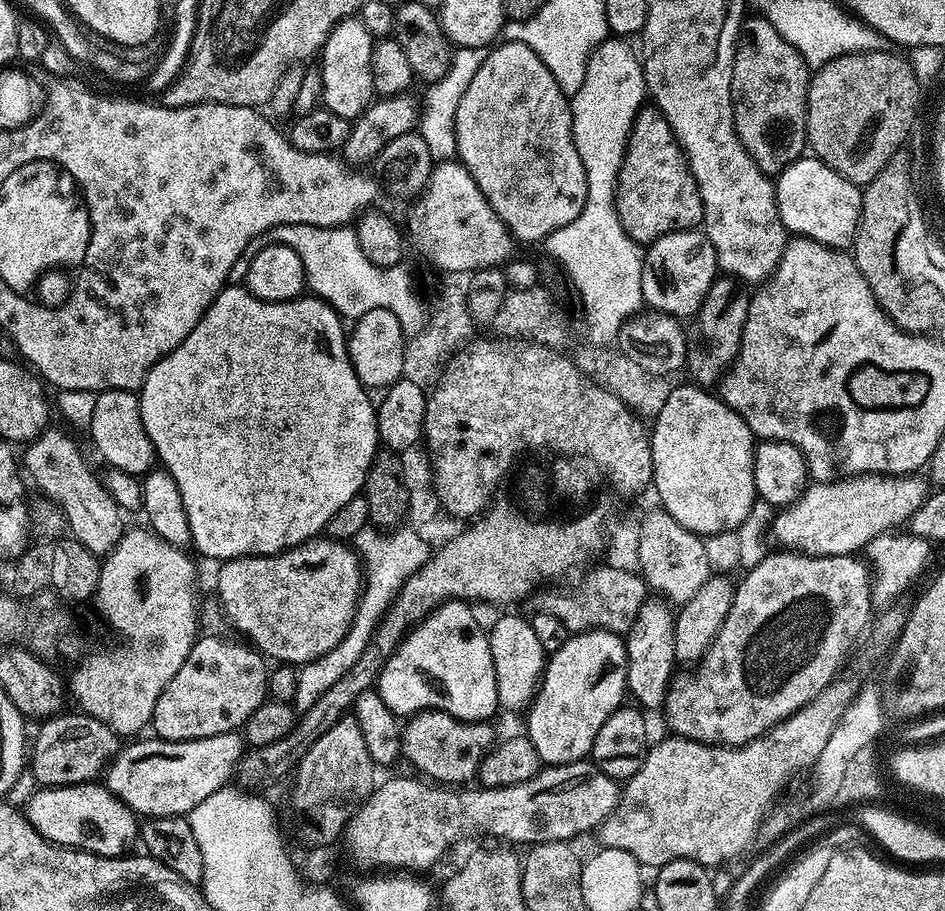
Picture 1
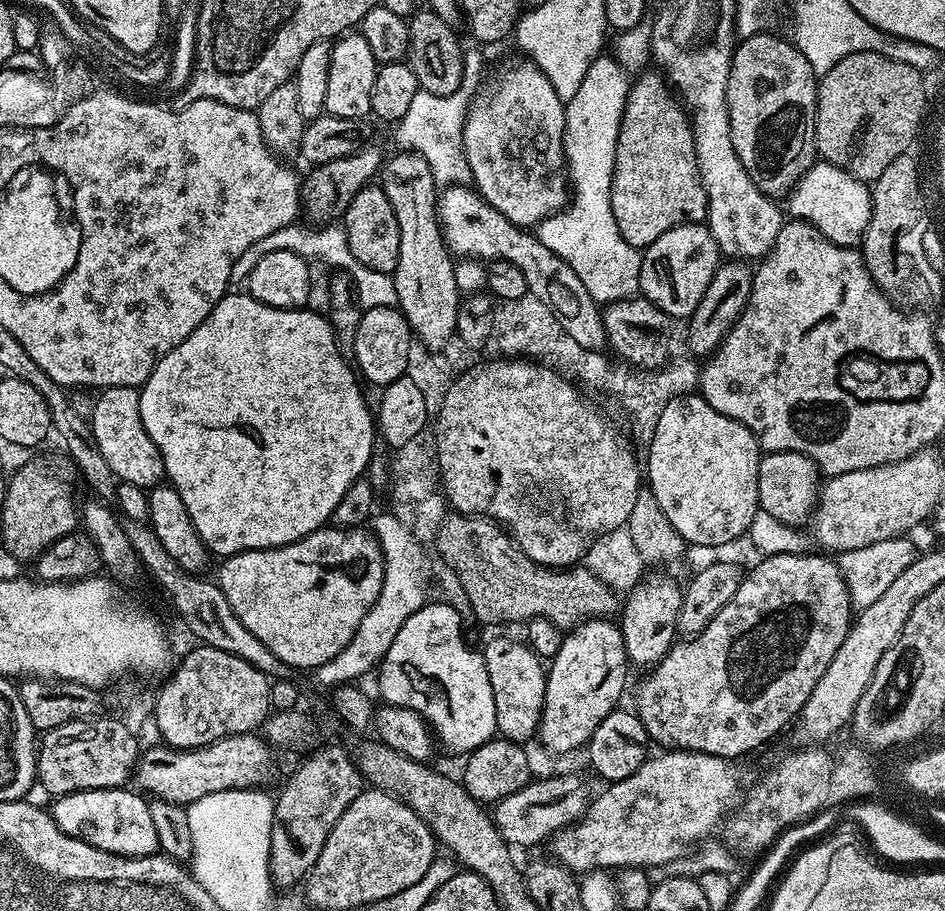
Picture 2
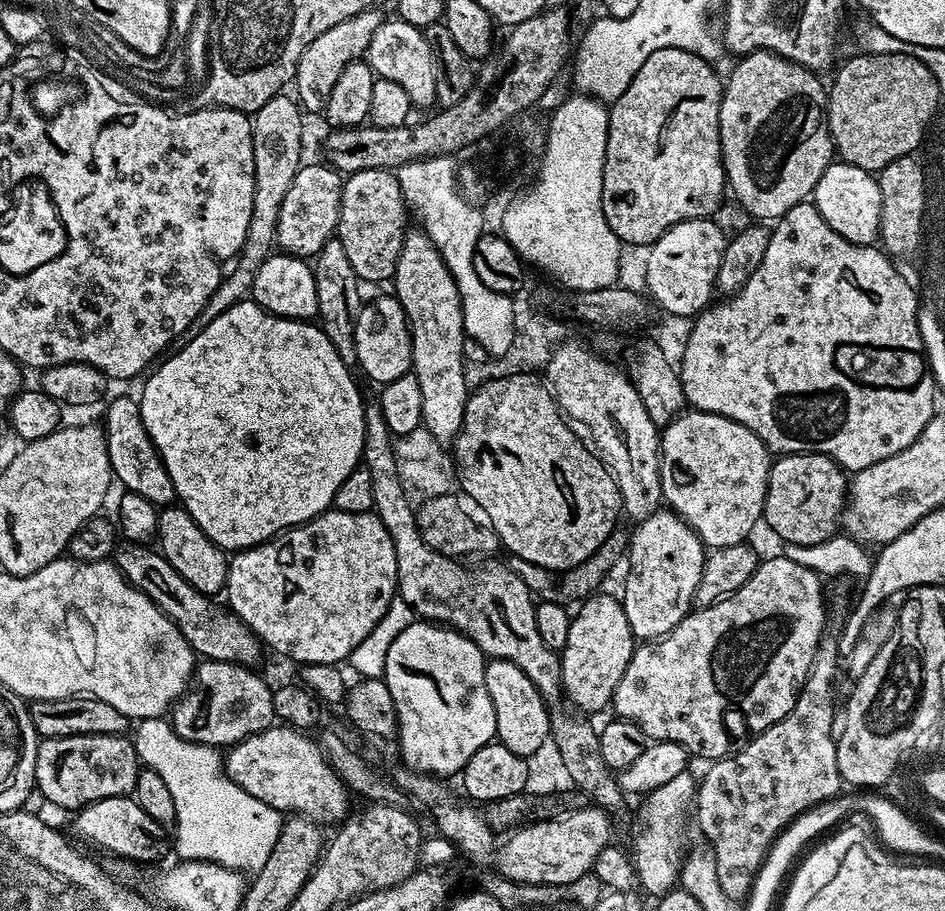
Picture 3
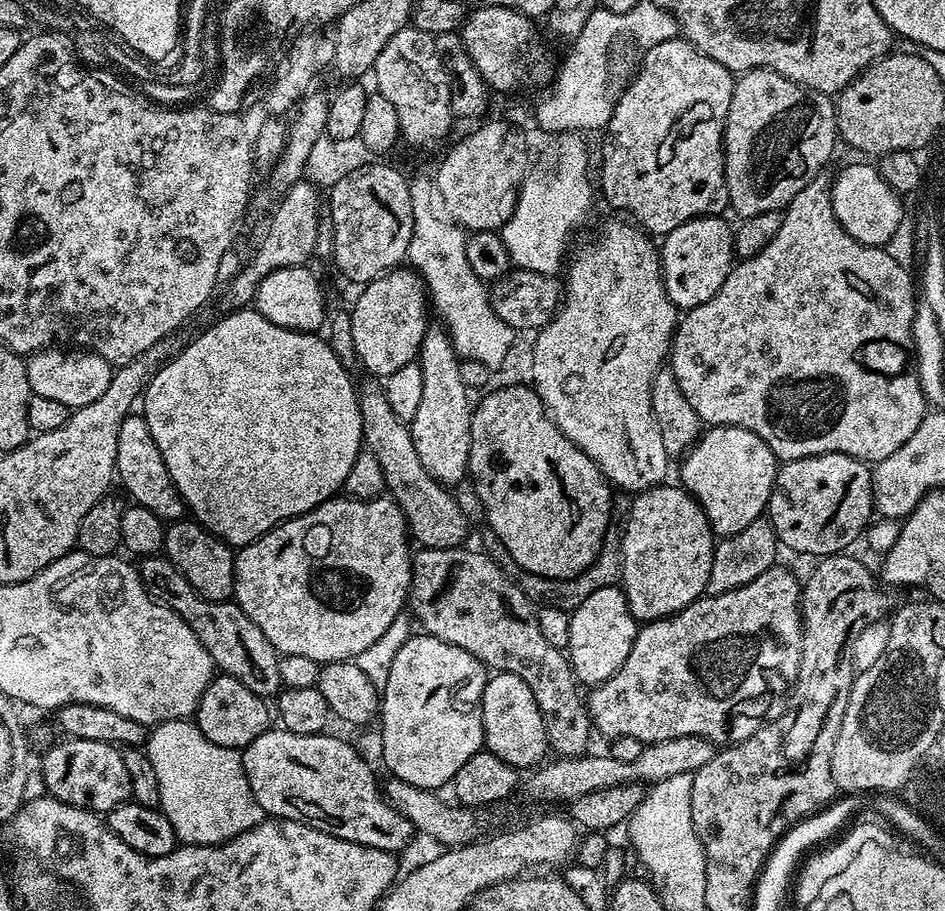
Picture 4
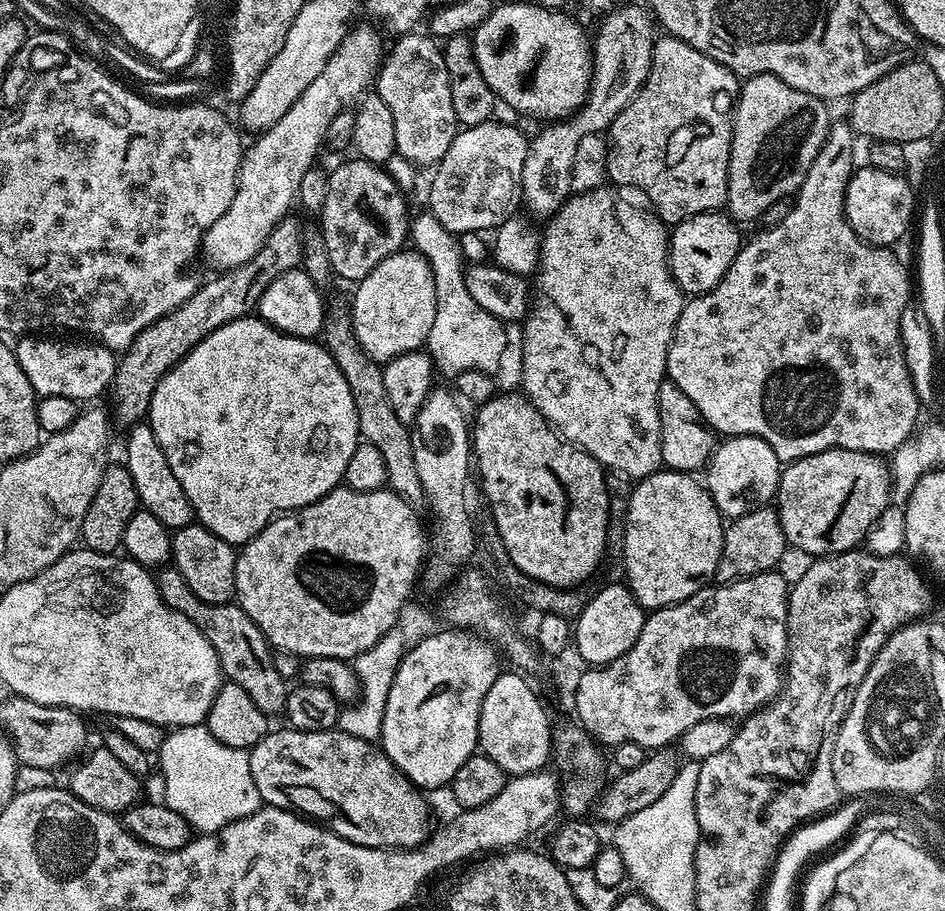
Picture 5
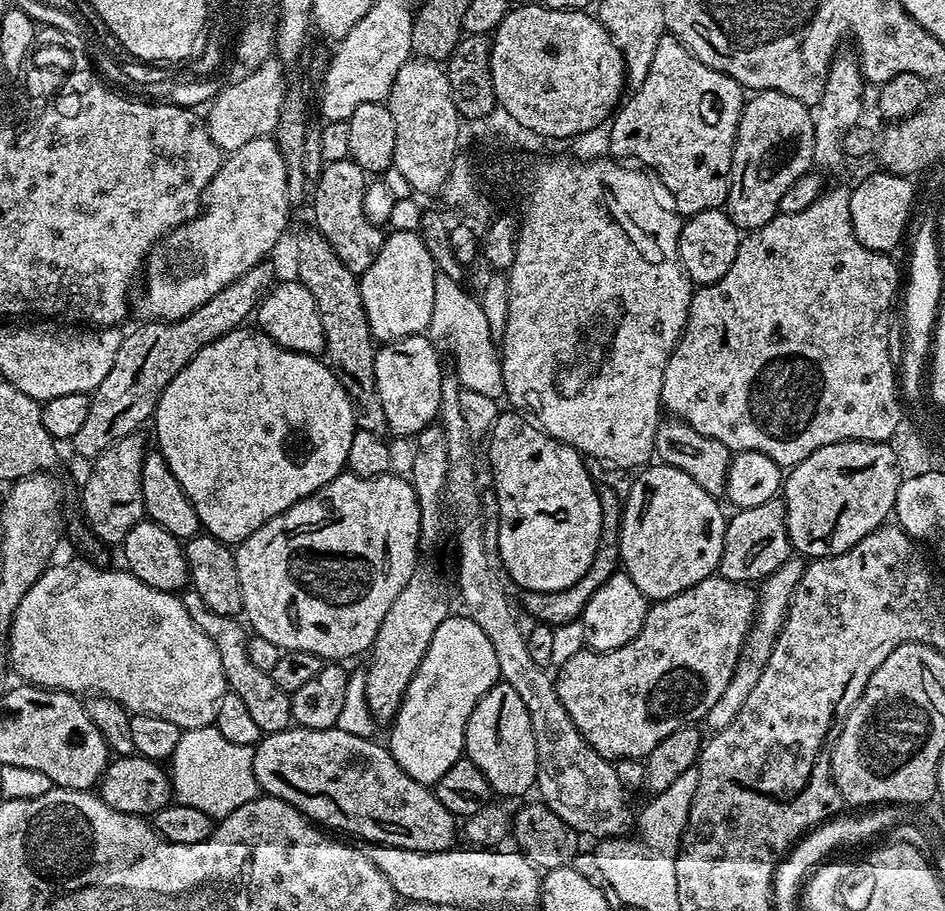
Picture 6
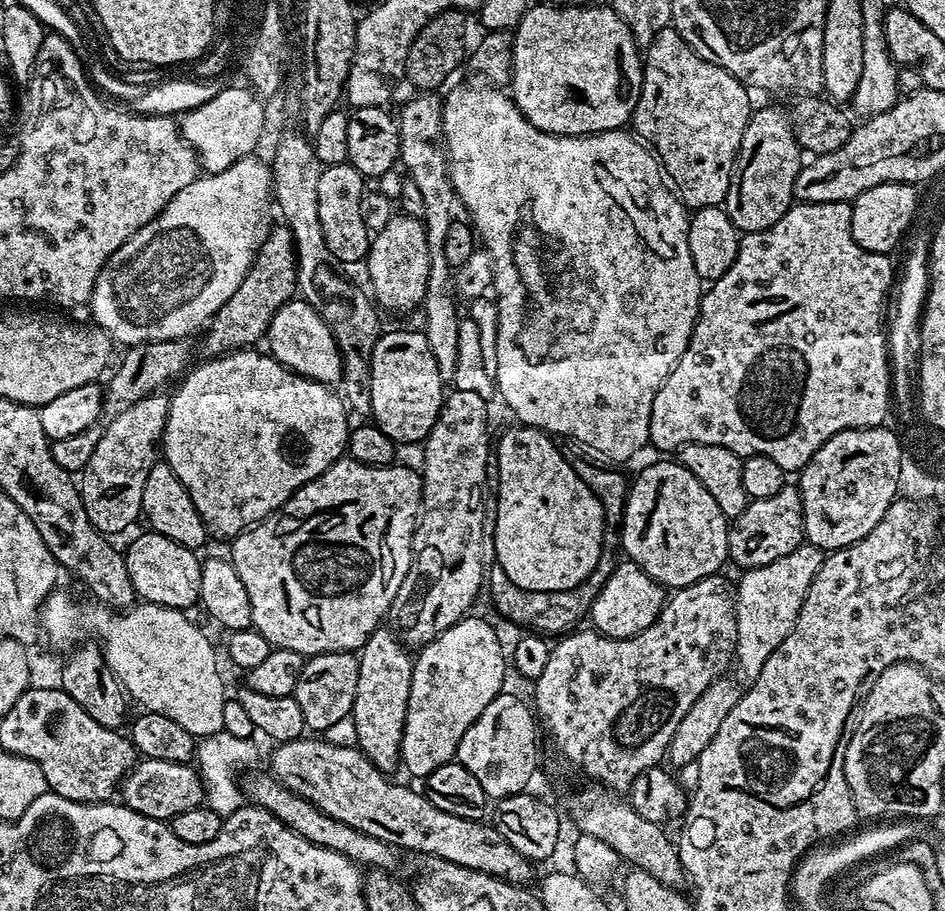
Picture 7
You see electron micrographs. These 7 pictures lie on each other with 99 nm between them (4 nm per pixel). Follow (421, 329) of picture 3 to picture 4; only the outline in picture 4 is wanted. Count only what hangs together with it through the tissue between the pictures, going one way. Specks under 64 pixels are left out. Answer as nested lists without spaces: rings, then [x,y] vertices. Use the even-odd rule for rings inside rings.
[[[429,327],[422,338],[418,363],[422,370],[422,399],[418,414],[410,422],[414,450],[422,458],[422,466],[434,479],[453,486],[465,479],[470,454],[470,422],[473,405],[468,404],[470,389],[462,382],[460,356],[452,347],[451,338],[443,327]]]

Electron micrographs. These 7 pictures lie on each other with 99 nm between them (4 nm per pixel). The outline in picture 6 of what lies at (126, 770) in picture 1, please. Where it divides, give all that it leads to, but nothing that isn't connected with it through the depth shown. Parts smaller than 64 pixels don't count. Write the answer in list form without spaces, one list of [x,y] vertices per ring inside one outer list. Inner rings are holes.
[[[289,726],[281,732],[267,733],[255,745],[254,778],[261,793],[285,800],[325,829],[337,828],[340,832],[361,836],[368,840],[369,845],[385,844],[419,852],[441,852],[453,847],[458,840],[457,817],[438,802],[435,791],[429,785],[414,782],[414,778],[398,766],[391,751],[383,743],[376,742],[366,736],[346,734],[346,730],[338,727],[310,730]]]

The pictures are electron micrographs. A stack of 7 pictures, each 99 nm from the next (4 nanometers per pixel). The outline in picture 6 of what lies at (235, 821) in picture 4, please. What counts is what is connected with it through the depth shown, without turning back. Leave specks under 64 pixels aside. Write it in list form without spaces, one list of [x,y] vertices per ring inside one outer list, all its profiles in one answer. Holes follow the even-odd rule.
[[[215,726],[187,729],[181,735],[170,761],[170,779],[175,799],[213,818],[229,816],[238,810],[238,806],[246,806],[258,795],[254,778],[255,753],[253,746],[226,742]]]

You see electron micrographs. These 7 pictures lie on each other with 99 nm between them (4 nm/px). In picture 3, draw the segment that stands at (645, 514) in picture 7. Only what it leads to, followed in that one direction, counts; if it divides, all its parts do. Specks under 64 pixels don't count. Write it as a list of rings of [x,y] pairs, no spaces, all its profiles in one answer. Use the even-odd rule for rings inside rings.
[[[671,510],[650,514],[631,529],[626,553],[628,577],[624,580],[622,603],[626,622],[630,622],[637,641],[658,640],[670,634],[670,630],[693,611],[705,555],[700,535]]]

